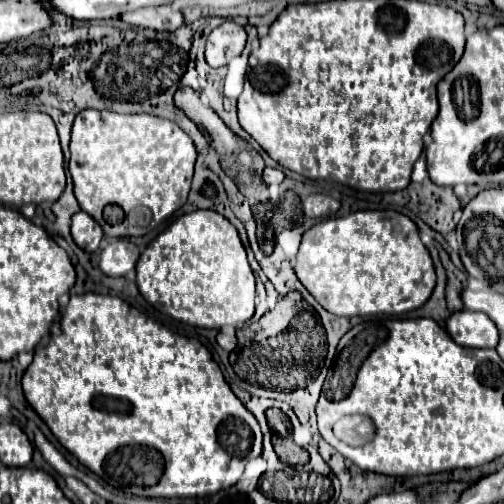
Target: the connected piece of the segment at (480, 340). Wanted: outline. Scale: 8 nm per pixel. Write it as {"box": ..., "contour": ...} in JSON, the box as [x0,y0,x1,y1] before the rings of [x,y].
{"box":[447,310,499,348],"contour":[[[461,310],[449,316],[447,332],[461,346],[471,348],[495,348],[499,342],[499,330],[487,314]]]}

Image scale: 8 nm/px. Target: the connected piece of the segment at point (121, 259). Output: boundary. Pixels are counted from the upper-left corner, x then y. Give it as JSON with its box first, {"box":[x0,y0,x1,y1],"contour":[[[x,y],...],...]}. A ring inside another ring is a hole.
{"box":[99,240,139,276],"contour":[[[115,240],[101,250],[99,268],[107,276],[125,276],[129,270],[135,268],[137,258],[139,258],[139,250],[133,242],[125,240],[123,244],[123,240]]]}

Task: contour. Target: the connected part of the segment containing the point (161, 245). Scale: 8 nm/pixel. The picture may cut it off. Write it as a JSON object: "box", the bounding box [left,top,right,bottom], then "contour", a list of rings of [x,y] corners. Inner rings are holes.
{"box":[137,210,255,326],"contour":[[[195,210],[175,218],[141,254],[137,286],[153,308],[191,326],[237,326],[255,312],[255,276],[239,232],[213,210]]]}

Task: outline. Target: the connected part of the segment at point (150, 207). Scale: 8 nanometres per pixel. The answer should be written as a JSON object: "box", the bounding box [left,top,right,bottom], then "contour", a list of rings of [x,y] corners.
{"box":[69,110,197,238],"contour":[[[83,110],[75,118],[69,148],[75,198],[111,238],[143,236],[169,220],[187,200],[197,152],[193,140],[171,120]]]}

